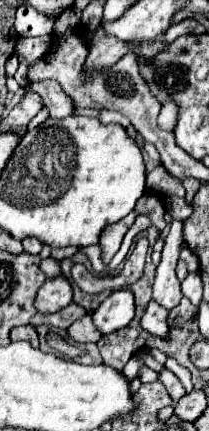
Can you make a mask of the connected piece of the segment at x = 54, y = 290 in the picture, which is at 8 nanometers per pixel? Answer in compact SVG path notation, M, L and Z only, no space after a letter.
M56 277L56 279L46 279L44 285L40 287L34 307L44 313L56 313L60 309L64 309L68 303L72 301L72 287L68 283L66 277Z

